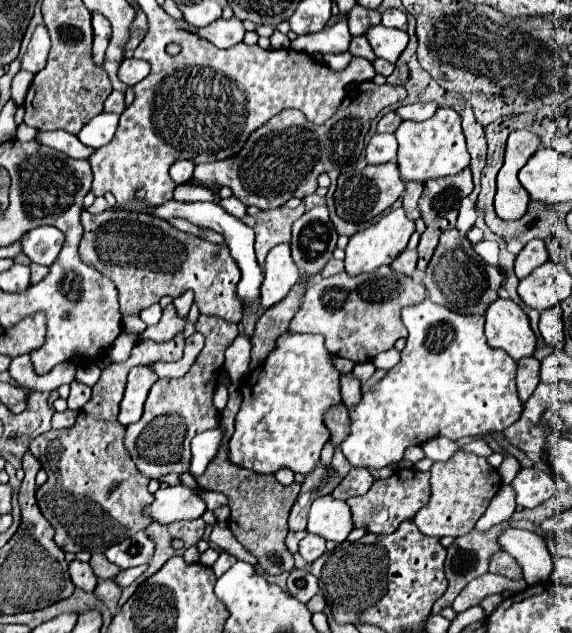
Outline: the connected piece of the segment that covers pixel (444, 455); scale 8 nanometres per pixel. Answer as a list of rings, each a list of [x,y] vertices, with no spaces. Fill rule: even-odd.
[[[436,437],[436,439],[430,439],[428,443],[422,445],[426,457],[430,457],[432,461],[448,461],[456,451],[460,451],[458,443],[452,441],[452,439],[446,439],[446,437]]]

